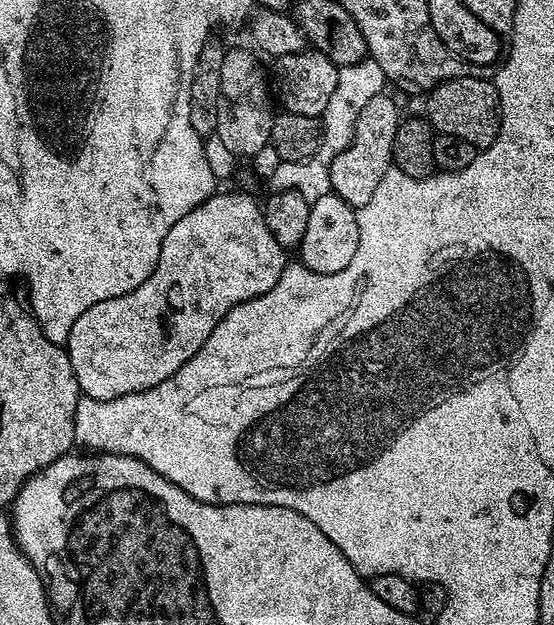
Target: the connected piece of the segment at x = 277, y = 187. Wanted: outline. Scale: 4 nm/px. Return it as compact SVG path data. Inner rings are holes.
M365 58L354 62L354 66L338 68L338 84L334 89L334 94L330 97L330 102L326 105L326 110L322 115L322 135L318 150L308 160L298 162L282 162L274 174L266 178L269 193L281 192L282 190L294 190L302 194L302 198L314 201L332 192L330 186L330 162L346 150L346 146L352 140L354 126L358 122L358 114L370 98L381 95L385 91L386 81L382 74L382 66L374 62L371 58Z

